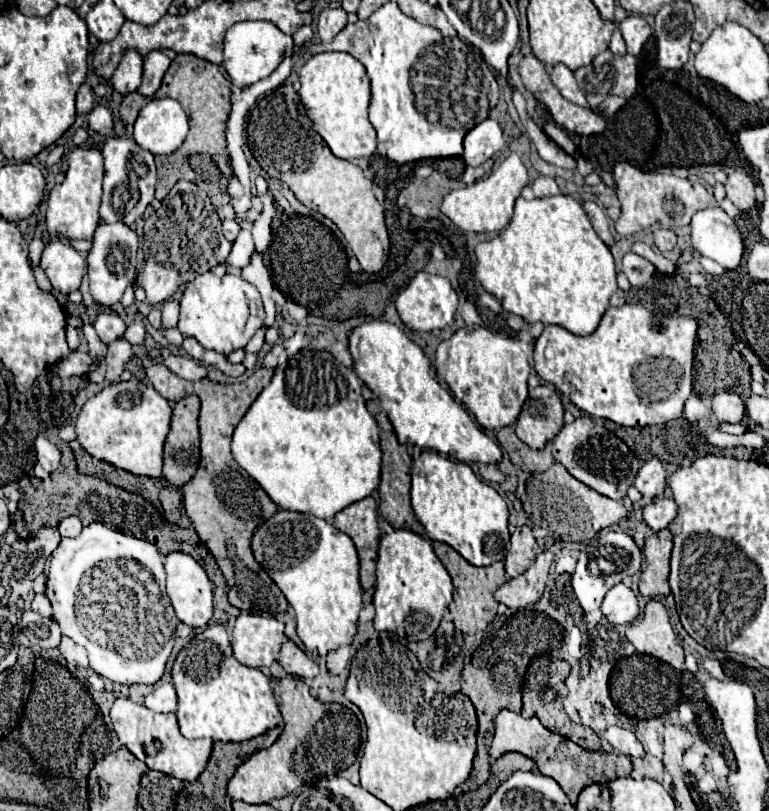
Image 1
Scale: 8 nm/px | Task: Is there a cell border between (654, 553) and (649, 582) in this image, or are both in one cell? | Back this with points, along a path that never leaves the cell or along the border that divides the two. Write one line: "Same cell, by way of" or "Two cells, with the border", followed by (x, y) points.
Same cell, by way of (650, 568)

